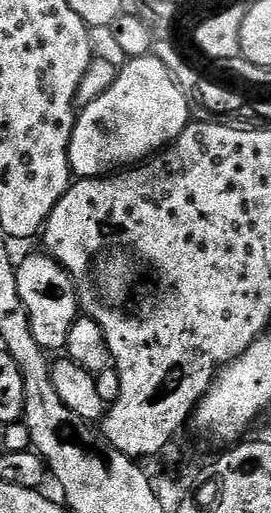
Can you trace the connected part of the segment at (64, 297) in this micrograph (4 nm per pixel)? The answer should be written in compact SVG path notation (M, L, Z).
M49 253L30 255L23 263L17 264L18 288L20 297L28 309L32 337L47 353L61 352L68 341L70 327L79 318L78 294L74 292L74 283L70 274L52 258Z

